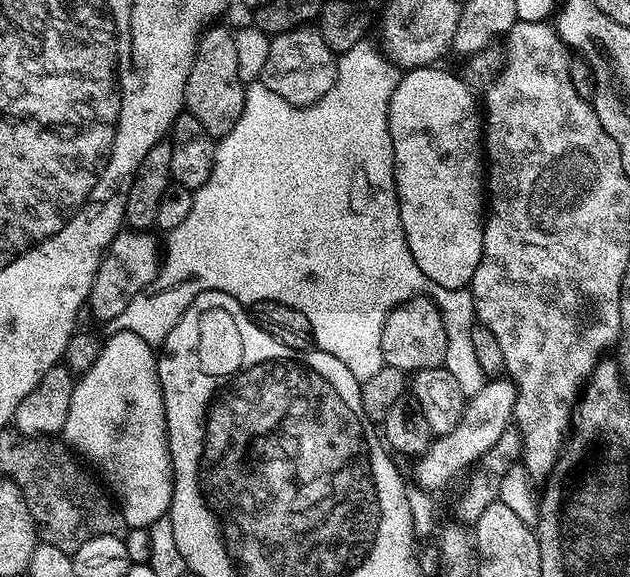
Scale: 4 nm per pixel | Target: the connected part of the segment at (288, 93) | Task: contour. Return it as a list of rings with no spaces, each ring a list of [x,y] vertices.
[[[310,26],[298,27],[289,33],[281,33],[272,38],[261,82],[269,89],[273,89],[277,97],[285,97],[285,101],[289,101],[294,107],[306,109],[321,101],[325,93],[333,89],[336,70],[336,52],[331,51],[329,45],[325,45],[318,30]]]

